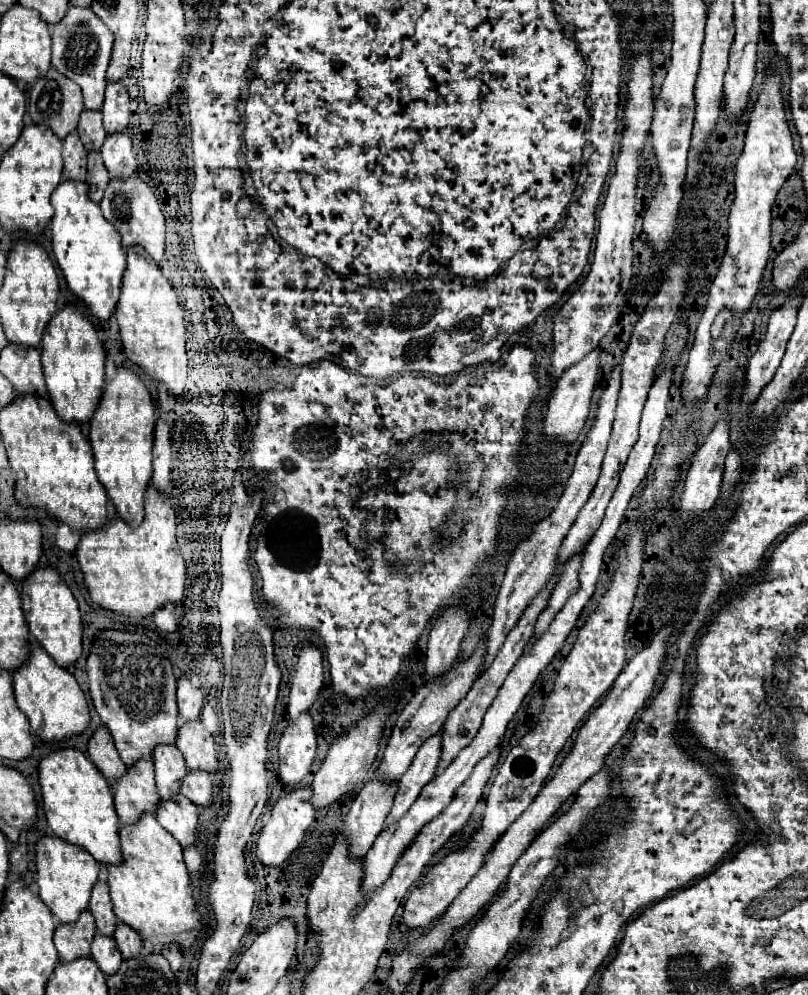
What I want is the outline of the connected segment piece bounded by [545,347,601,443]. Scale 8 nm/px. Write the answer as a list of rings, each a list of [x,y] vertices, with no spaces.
[[[601,347],[593,349],[593,353],[589,353],[581,361],[577,361],[577,365],[571,365],[569,369],[565,369],[561,379],[557,381],[557,387],[553,391],[553,399],[549,401],[549,411],[547,411],[547,421],[545,421],[547,435],[559,435],[565,443],[571,443],[577,439],[577,435],[583,429],[585,419],[589,415],[591,395],[593,395],[593,389],[599,379],[599,369],[601,369],[599,355],[601,355]]]

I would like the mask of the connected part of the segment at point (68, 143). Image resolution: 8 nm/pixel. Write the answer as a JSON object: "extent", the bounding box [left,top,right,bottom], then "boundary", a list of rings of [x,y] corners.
{"extent":[63,131,87,181],"boundary":[[[77,131],[69,133],[69,137],[63,139],[63,177],[85,181],[87,177],[87,151],[81,145],[81,139],[77,137]]]}

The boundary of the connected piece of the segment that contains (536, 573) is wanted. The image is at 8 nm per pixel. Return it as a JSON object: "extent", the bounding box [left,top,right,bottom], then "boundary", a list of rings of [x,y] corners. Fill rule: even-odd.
{"extent":[477,361,621,675],"boundary":[[[619,361],[619,363],[613,367],[613,371],[611,371],[611,377],[609,377],[609,381],[607,381],[607,387],[605,387],[605,391],[603,391],[603,395],[601,395],[601,399],[599,399],[599,403],[597,403],[597,413],[595,413],[593,425],[591,425],[591,429],[589,429],[585,441],[581,443],[581,449],[579,449],[579,453],[577,453],[577,461],[575,461],[573,473],[571,473],[571,477],[569,477],[569,481],[567,481],[565,493],[561,495],[557,507],[553,509],[553,513],[551,513],[547,519],[543,519],[543,521],[533,529],[533,533],[529,535],[529,539],[523,541],[523,543],[515,549],[515,553],[511,555],[511,561],[509,561],[509,565],[507,565],[505,579],[503,579],[503,583],[501,583],[501,587],[499,587],[499,595],[497,595],[497,601],[495,601],[495,607],[493,607],[493,623],[491,623],[491,627],[489,627],[489,633],[487,633],[485,657],[483,657],[483,663],[481,663],[481,667],[479,667],[481,671],[479,671],[477,675],[485,673],[485,669],[493,663],[497,651],[499,651],[501,645],[505,643],[507,633],[513,629],[513,625],[517,625],[517,621],[521,619],[521,613],[529,607],[529,603],[537,597],[537,593],[539,593],[541,589],[545,589],[545,585],[547,585],[549,579],[553,577],[553,573],[555,573],[555,569],[557,569],[557,565],[559,565],[559,549],[561,549],[561,543],[563,543],[563,539],[567,537],[567,533],[569,533],[569,529],[571,529],[571,525],[573,525],[577,513],[581,511],[581,505],[585,505],[585,501],[589,499],[589,493],[593,493],[593,485],[597,483],[597,477],[599,477],[599,473],[601,473],[601,461],[603,461],[603,455],[605,455],[605,449],[607,449],[607,443],[609,443],[609,437],[611,437],[611,425],[613,425],[613,419],[615,419],[617,395],[619,395],[619,387],[621,387],[621,375],[619,375],[619,373],[621,373],[621,361]]]}

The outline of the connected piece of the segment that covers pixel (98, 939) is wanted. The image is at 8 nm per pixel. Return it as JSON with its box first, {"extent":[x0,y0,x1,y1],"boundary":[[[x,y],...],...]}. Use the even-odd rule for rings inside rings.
{"extent":[91,933,121,975],"boundary":[[[95,933],[91,943],[91,957],[97,961],[99,969],[105,975],[113,975],[121,965],[121,951],[117,949],[117,943],[113,937],[105,937],[103,933]]]}

